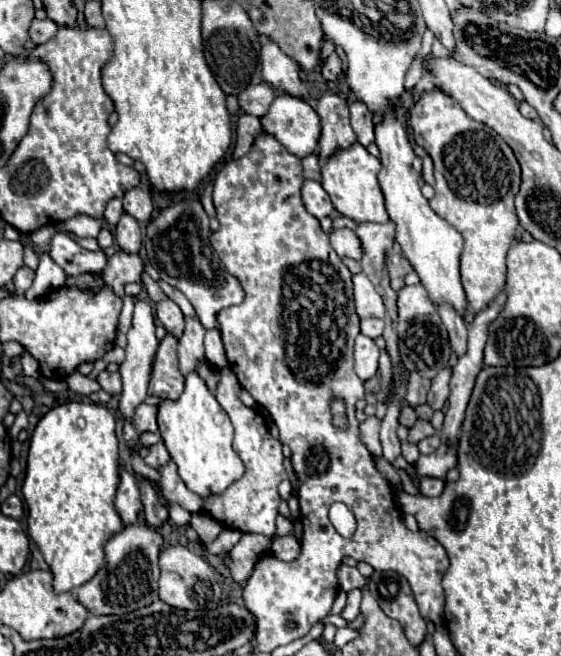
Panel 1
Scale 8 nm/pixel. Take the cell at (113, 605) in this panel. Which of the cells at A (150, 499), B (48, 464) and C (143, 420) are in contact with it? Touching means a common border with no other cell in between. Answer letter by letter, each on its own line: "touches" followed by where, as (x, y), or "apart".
A: touches (151, 526)
B: touches (103, 560)
C: apart

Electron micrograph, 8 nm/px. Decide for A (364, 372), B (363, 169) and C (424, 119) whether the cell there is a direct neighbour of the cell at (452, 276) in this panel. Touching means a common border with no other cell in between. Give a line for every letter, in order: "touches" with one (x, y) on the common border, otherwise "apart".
A: apart
B: touches (381, 190)
C: touches (461, 250)

